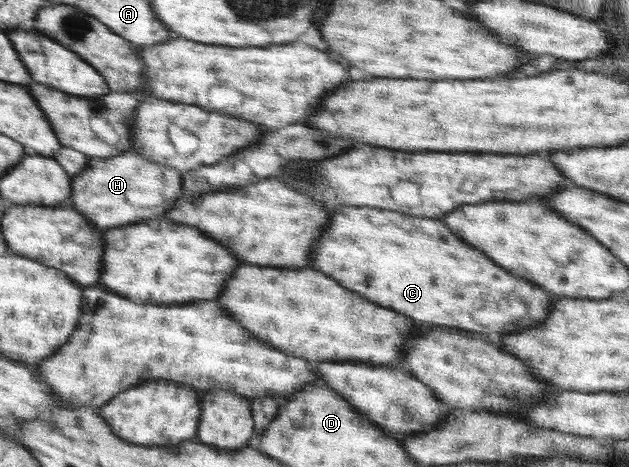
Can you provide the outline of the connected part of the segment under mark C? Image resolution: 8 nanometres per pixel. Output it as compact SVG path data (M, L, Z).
M341 206L338 210L334 210L332 219L329 220L329 225L325 227L325 231L323 231L321 235L322 237L314 246L314 254L311 255L309 268L329 275L331 278L337 280L343 287L355 291L357 294L361 294L361 296L365 296L369 301L397 313L405 314L425 326L449 326L450 328L461 328L462 330L483 333L483 325L479 325L479 323L473 319L473 313L479 311L479 309L483 309L485 303L489 303L489 299L493 299L493 301L495 301L495 299L507 299L507 295L517 295L517 297L521 297L521 300L531 307L531 313L533 313L533 309L535 309L535 323L543 323L545 317L547 317L549 311L551 311L551 299L558 300L568 298L567 296L553 297L551 293L545 293L543 287L537 287L537 285L529 283L529 280L519 278L515 276L515 274L509 275L509 270L505 270L503 266L493 263L493 259L489 259L487 254L483 254L481 250L477 250L475 247L468 245L465 241L462 241L460 237L455 235L455 232L453 232L447 224L441 222L439 218L418 218L415 216L401 215L401 212L398 211L381 210L373 207Z

